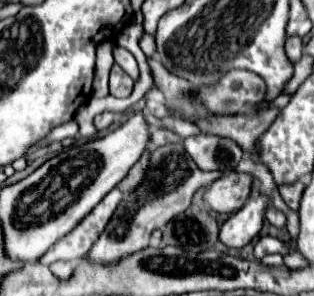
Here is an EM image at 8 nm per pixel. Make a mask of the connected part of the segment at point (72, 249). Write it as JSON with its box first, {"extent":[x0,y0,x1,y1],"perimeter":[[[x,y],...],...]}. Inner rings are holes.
{"extent":[40,189,122,265],"perimeter":[[[112,189],[112,193],[108,193],[108,197],[104,197],[104,201],[100,201],[100,205],[96,209],[92,209],[92,213],[88,213],[88,217],[84,217],[84,221],[80,221],[80,225],[68,233],[68,237],[62,237],[48,253],[44,259],[40,259],[42,265],[50,265],[54,261],[78,261],[80,257],[84,257],[88,253],[88,249],[94,245],[94,241],[100,237],[100,233],[104,231],[106,223],[110,221],[112,213],[116,211],[118,203],[122,199],[122,193],[118,189]]]}

